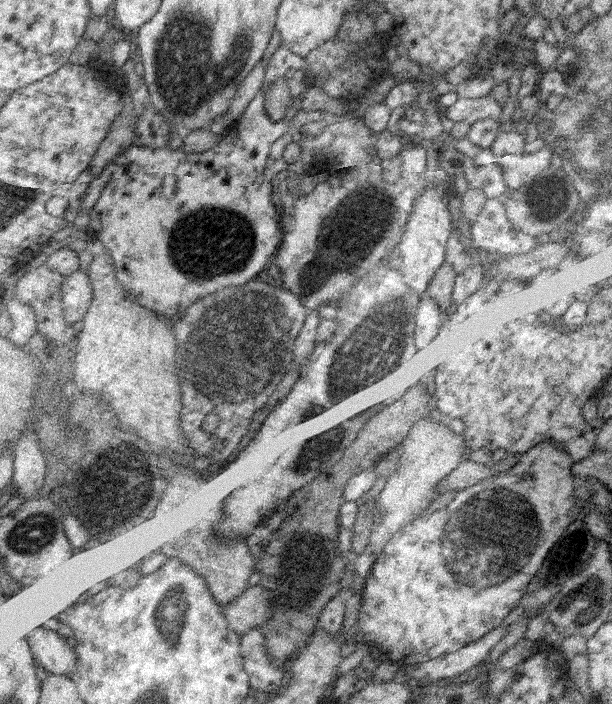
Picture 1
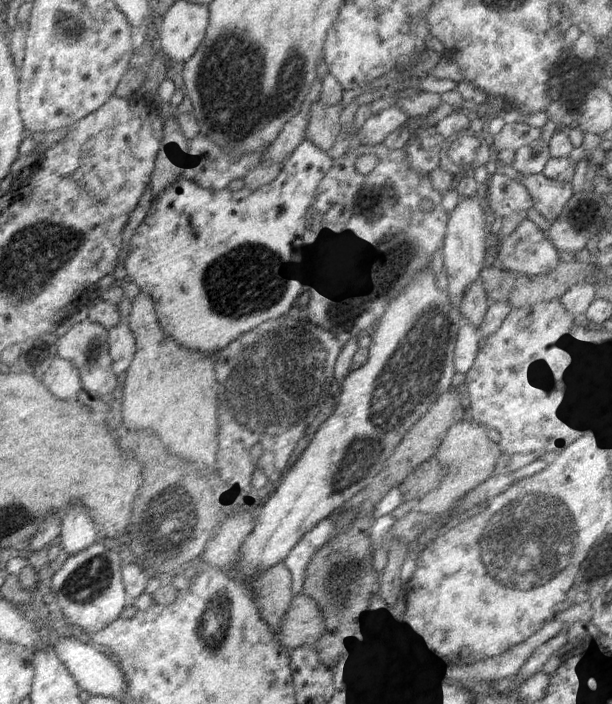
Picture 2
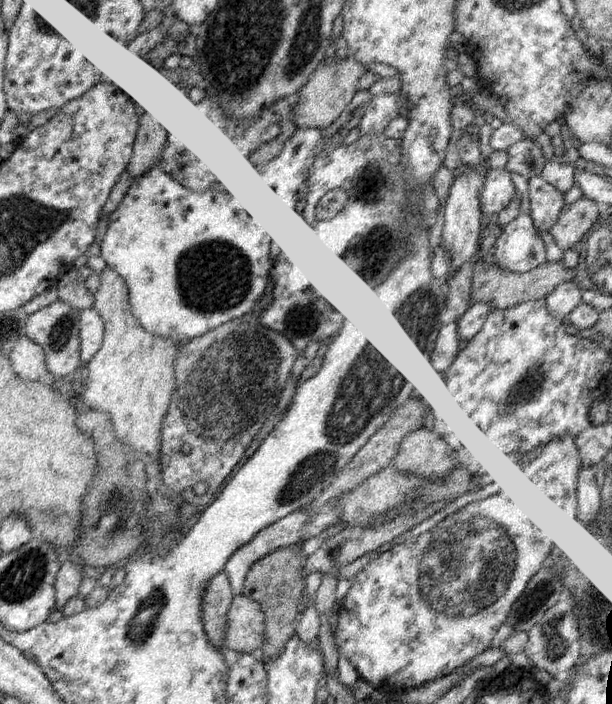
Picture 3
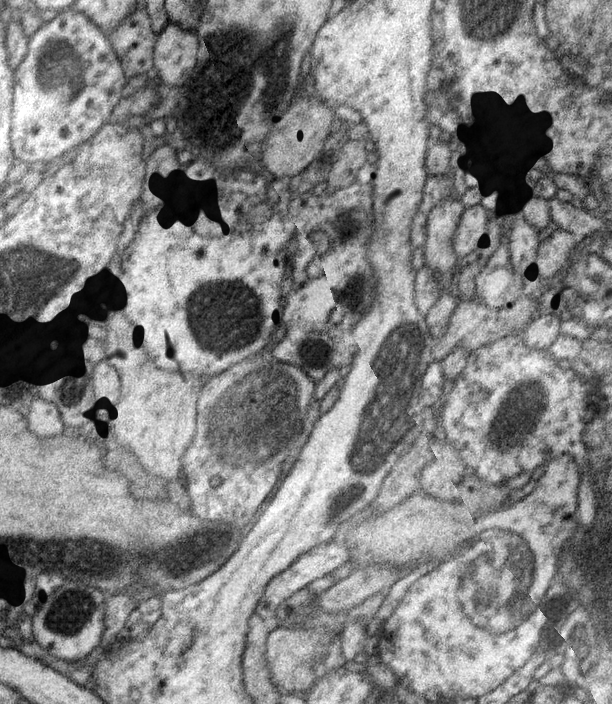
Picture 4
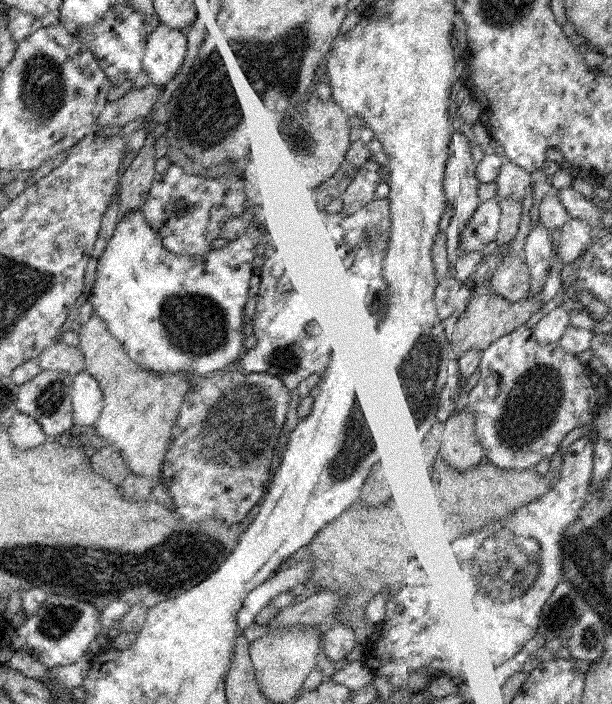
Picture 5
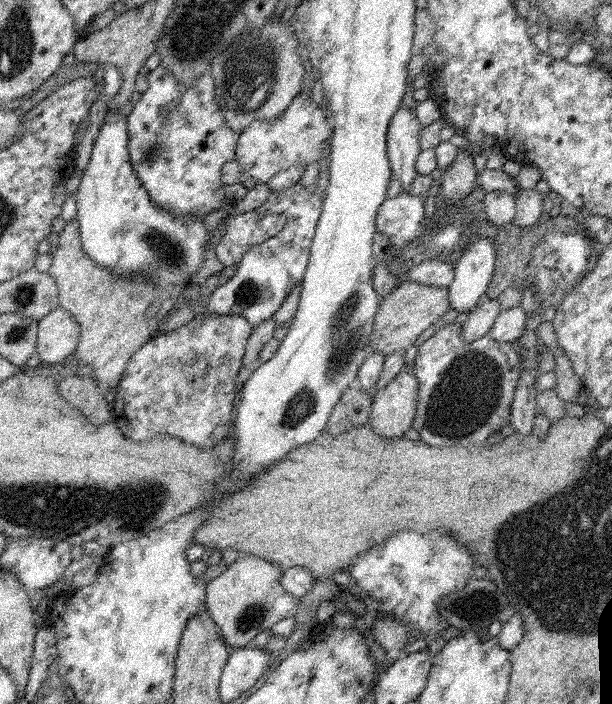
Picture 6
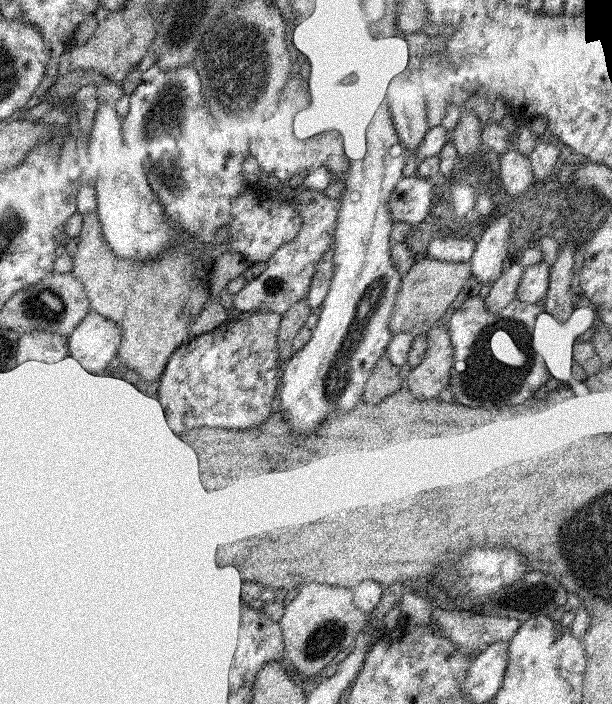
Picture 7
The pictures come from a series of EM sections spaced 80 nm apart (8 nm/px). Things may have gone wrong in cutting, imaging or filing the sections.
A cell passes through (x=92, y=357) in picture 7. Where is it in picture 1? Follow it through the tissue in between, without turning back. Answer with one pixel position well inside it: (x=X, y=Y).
(x=77, y=297)

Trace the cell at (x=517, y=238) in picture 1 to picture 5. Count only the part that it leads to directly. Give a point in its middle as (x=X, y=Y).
(x=512, y=280)

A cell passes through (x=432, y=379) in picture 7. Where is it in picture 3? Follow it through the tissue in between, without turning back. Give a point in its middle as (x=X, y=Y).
(x=422, y=453)

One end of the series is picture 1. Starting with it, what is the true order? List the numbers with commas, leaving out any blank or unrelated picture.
1, 2, 3, 4, 5, 6, 7

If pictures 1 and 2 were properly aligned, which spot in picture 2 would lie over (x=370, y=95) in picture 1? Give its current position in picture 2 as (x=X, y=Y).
(x=421, y=125)

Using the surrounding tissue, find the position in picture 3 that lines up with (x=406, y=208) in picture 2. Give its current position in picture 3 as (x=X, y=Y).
(x=406, y=193)

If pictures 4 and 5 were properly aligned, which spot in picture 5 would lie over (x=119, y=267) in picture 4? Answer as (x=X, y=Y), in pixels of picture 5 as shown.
(x=93, y=278)

